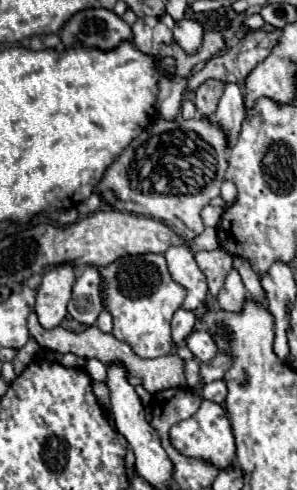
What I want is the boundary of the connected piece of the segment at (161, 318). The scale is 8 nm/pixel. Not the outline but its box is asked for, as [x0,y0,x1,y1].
[102,254,184,358]

